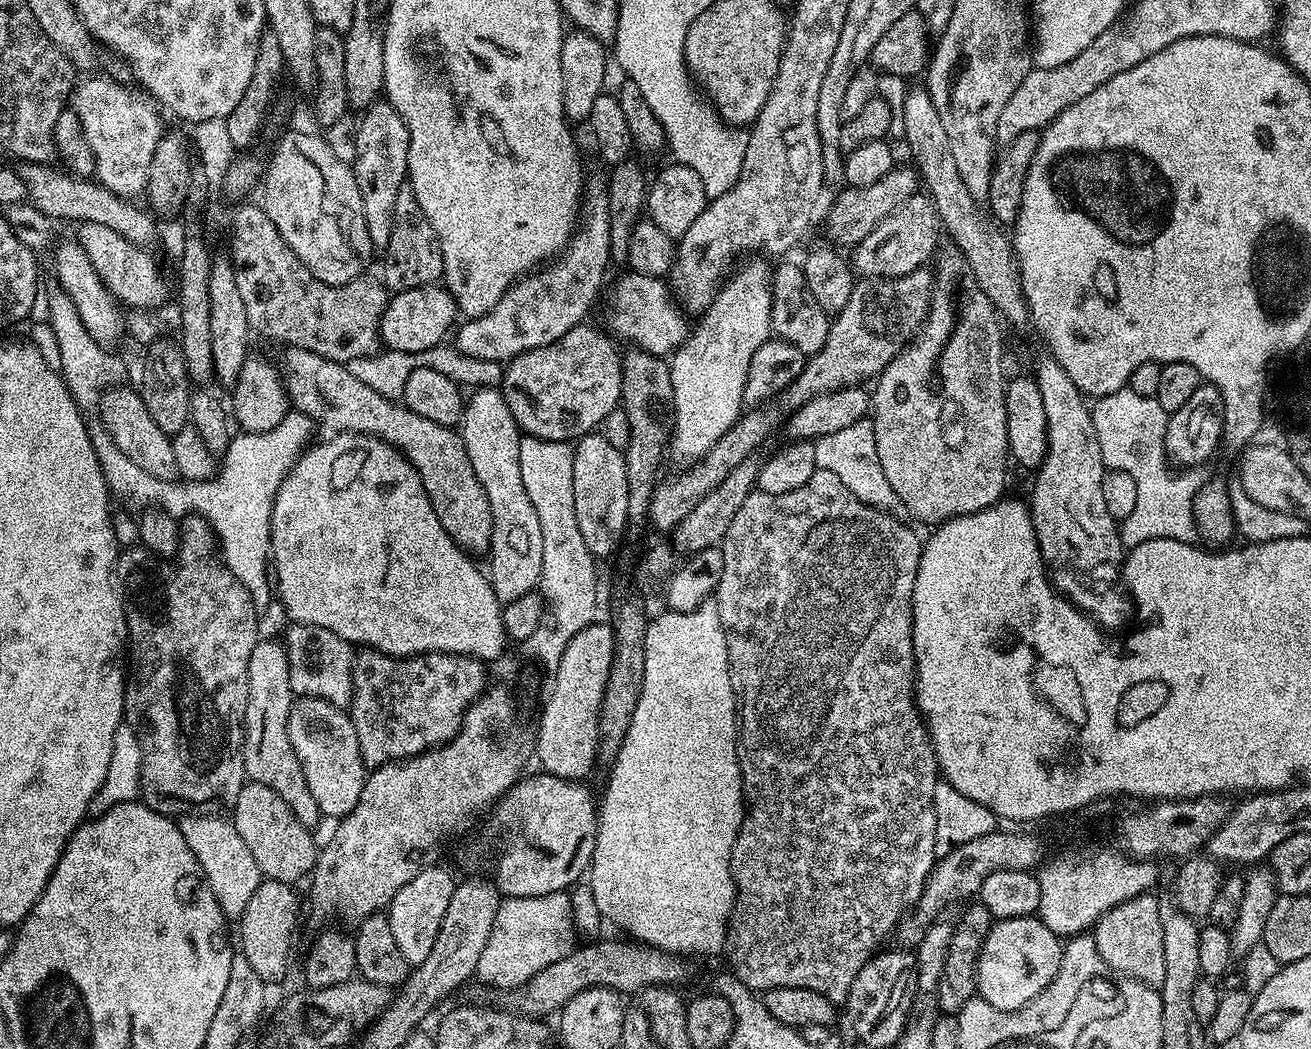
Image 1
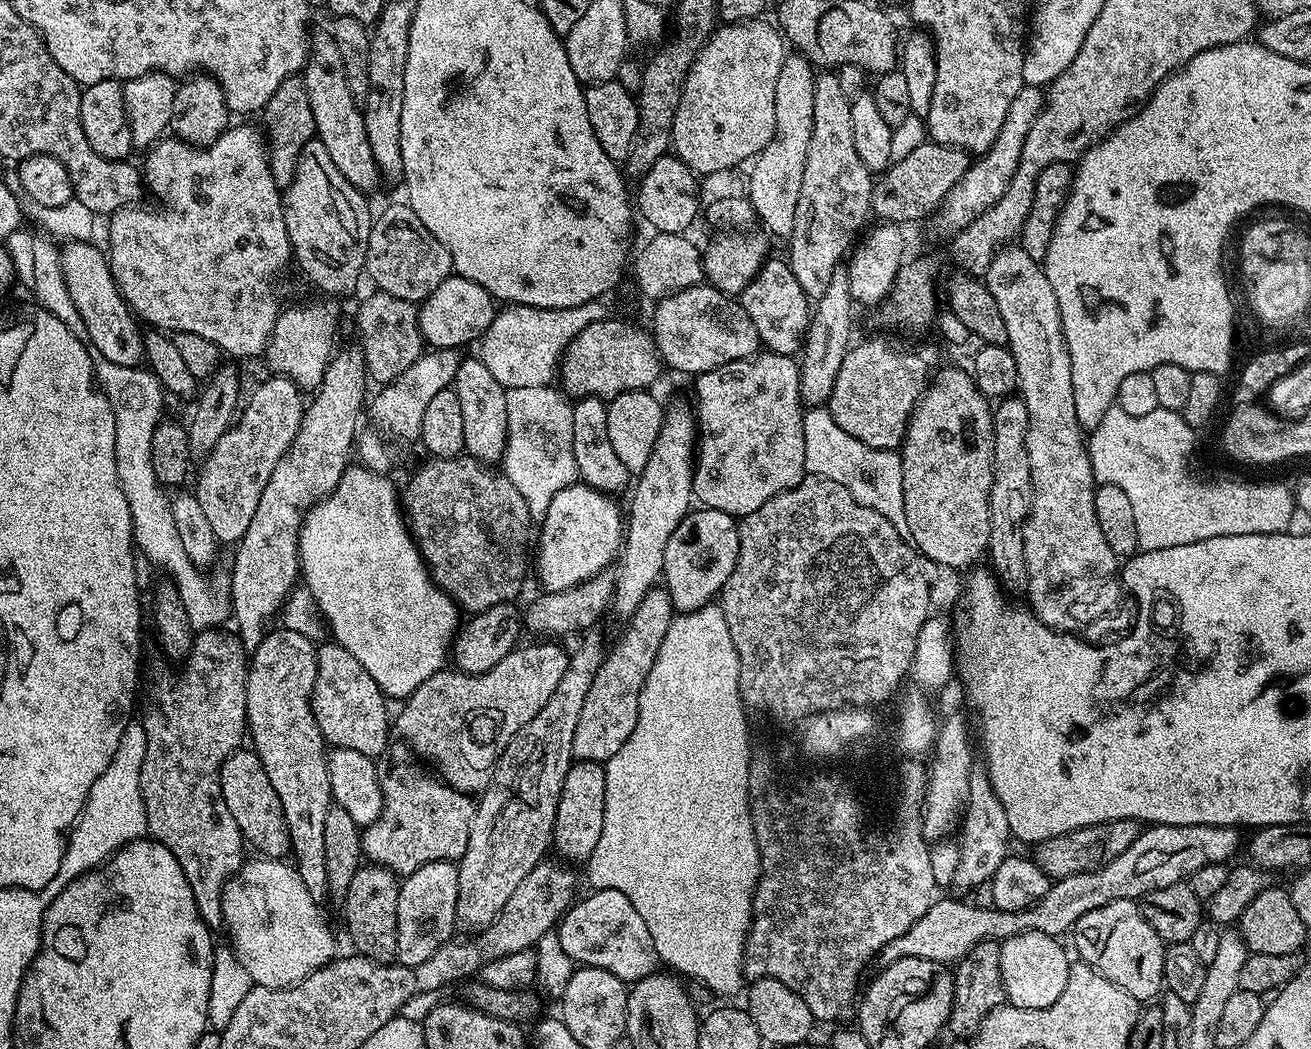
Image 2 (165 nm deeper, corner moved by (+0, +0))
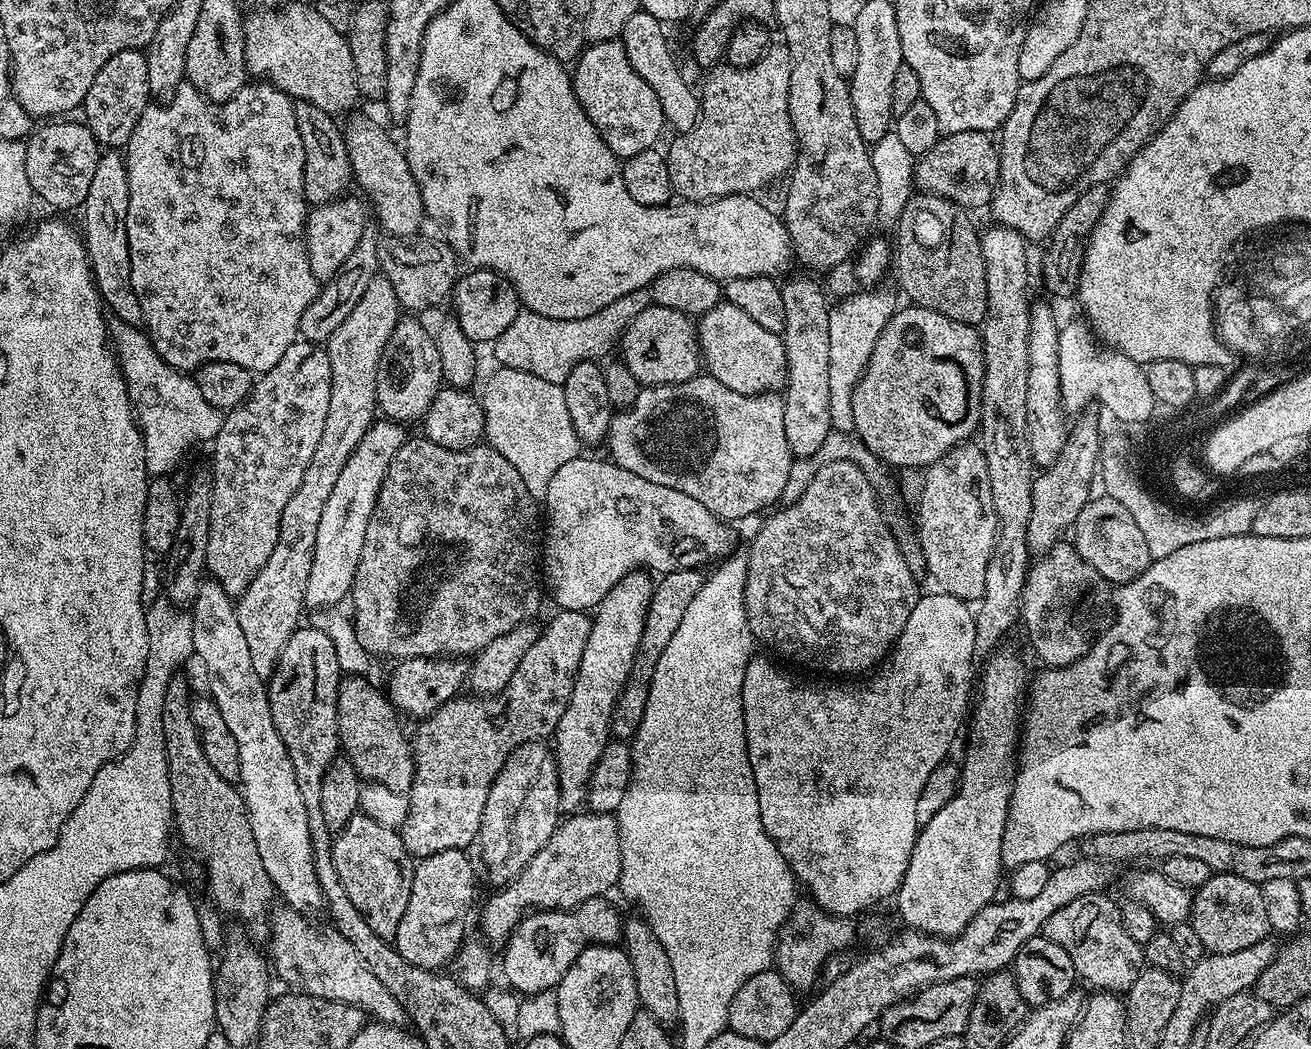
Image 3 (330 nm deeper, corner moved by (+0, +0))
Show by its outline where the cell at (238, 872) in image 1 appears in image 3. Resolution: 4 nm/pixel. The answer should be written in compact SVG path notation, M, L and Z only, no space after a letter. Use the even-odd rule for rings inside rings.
M289 906L277 907L271 913L272 956L270 952L270 964L275 975L277 972L292 987L289 989L299 990L305 996L317 996L318 998L330 998L334 1002L346 1002L350 1006L361 1008L365 1014L372 1015L373 1012L376 1015L373 1017L379 1023L388 1024L391 1028L404 1028L409 1023L406 1010L402 1010L398 998L394 998L394 994L390 994L390 990L386 990L386 986L382 986L382 982L378 982L378 977L371 972L370 966L366 966L366 962L362 962L362 958L358 958L358 950L354 950L354 946L350 946L350 942L346 942L346 938L342 938L335 930L329 930L327 927L325 927L326 929L316 929L308 920L311 919L305 913Z

